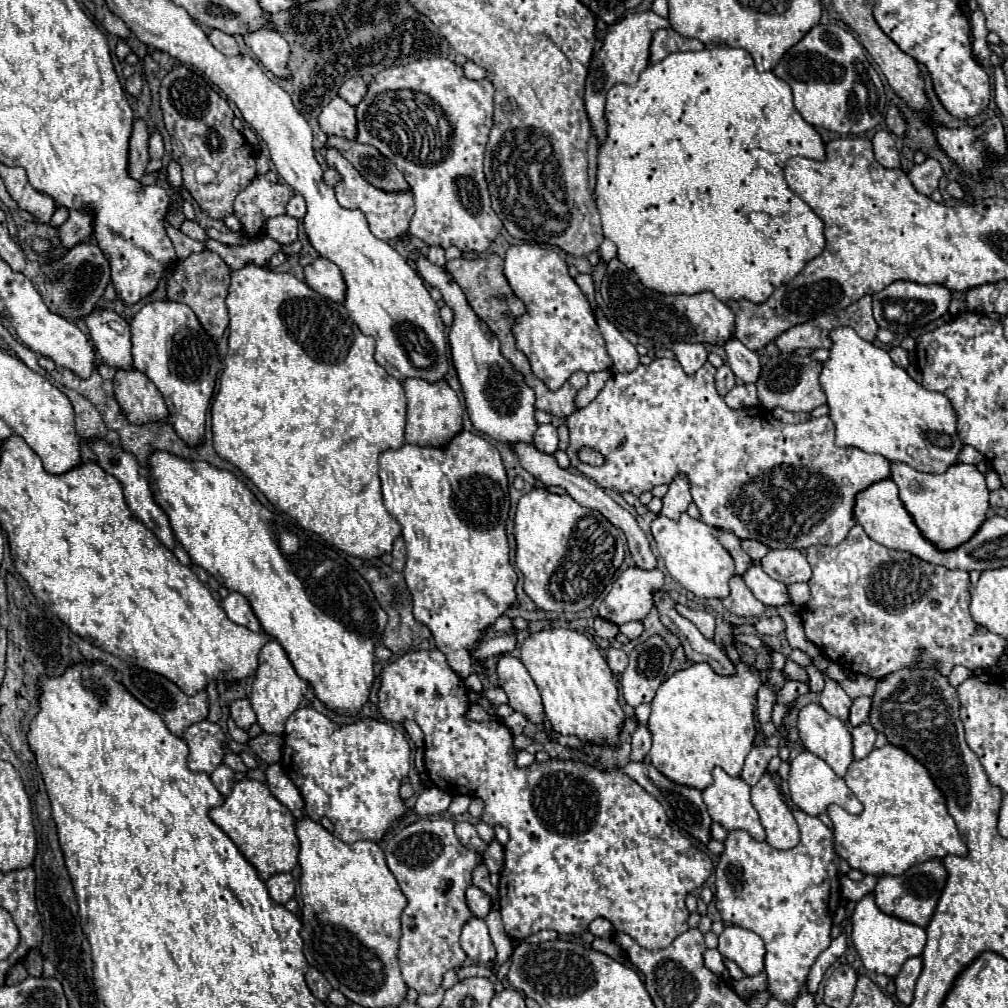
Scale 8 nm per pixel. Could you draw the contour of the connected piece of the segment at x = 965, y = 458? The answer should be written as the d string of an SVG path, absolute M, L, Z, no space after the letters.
M966 445L966 447L962 449L962 453L958 455L958 459L960 459L962 463L966 463L966 465L976 465L980 473L988 473L988 471L990 471L988 461L986 461L974 447L970 447L970 445Z

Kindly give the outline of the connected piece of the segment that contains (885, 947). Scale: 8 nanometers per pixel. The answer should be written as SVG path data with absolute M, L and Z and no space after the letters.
M868 893L864 895L864 899L856 903L856 909L852 913L852 943L866 969L884 973L888 977L896 977L906 959L918 957L922 953L926 943L926 931L914 923L882 913L876 907L874 893Z

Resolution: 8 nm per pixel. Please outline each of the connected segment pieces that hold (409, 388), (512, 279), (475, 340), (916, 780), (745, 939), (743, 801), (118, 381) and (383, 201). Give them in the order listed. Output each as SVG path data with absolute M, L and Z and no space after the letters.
M406 379L404 391L408 399L408 423L406 423L406 443L420 447L446 447L454 435L462 431L462 407L456 393L446 381L426 383L422 379Z
M512 245L504 257L504 275L518 299L526 303L526 313L514 319L512 335L518 351L522 351L534 375L556 391L574 371L606 371L612 359L596 325L586 295L568 273L566 261L553 249L542 245Z
M426 257L418 259L418 273L426 283L438 287L442 299L454 311L454 323L450 327L450 347L452 361L458 371L458 379L466 397L468 417L476 431L492 437L500 443L530 443L536 431L534 423L534 391L524 383L520 373L514 373L512 365L500 355L500 343L486 327L482 319L470 309L460 285L452 279L452 275L444 267L432 265Z
M888 743L864 759L852 761L846 785L854 789L864 811L860 815L842 815L831 805L828 816L834 823L836 851L852 869L872 875L902 875L912 865L930 859L968 855L954 819L946 811L946 797L930 779L930 771L902 747Z
M726 925L720 935L720 955L734 961L746 975L764 971L764 941L750 929L738 925Z
M720 767L712 771L712 777L714 783L702 791L712 821L720 823L726 831L742 829L754 839L764 841L764 827L750 803L750 787L740 777L726 775Z
M116 371L114 397L130 423L164 423L166 403L156 385L140 371Z
M336 149L326 151L326 163L328 163L328 167L332 167L340 173L340 183L334 185L334 191L336 191L338 203L342 207L360 209L368 219L370 231L382 241L390 241L390 239L406 241L408 239L408 225L414 215L414 195L410 191L382 191L382 189L374 187L372 183L366 183L362 173L358 169L354 169Z

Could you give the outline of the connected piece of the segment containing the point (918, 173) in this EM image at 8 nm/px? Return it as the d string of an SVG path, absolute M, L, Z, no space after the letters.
M926 159L924 163L914 165L914 169L908 173L908 177L920 193L930 195L932 191L938 189L938 181L942 177L942 167L936 159Z

